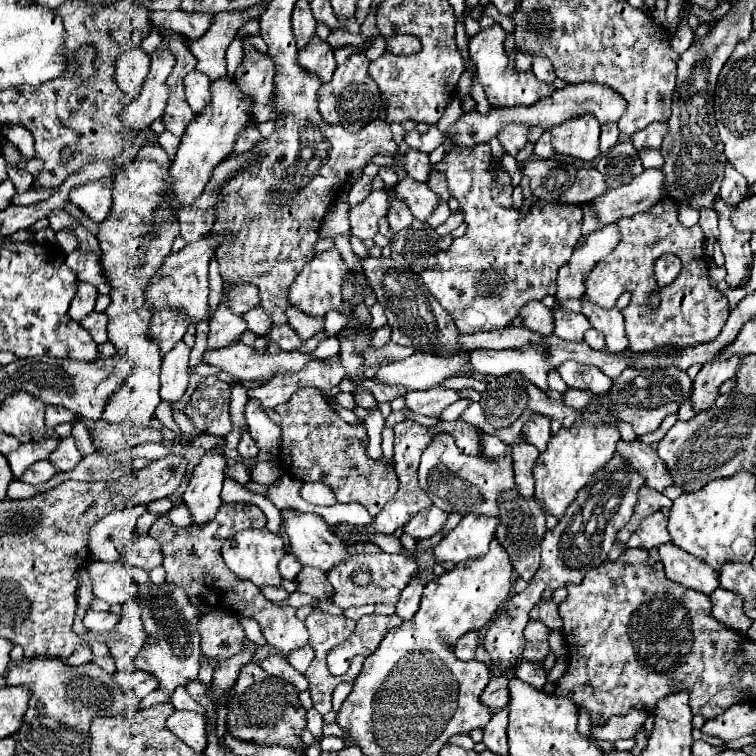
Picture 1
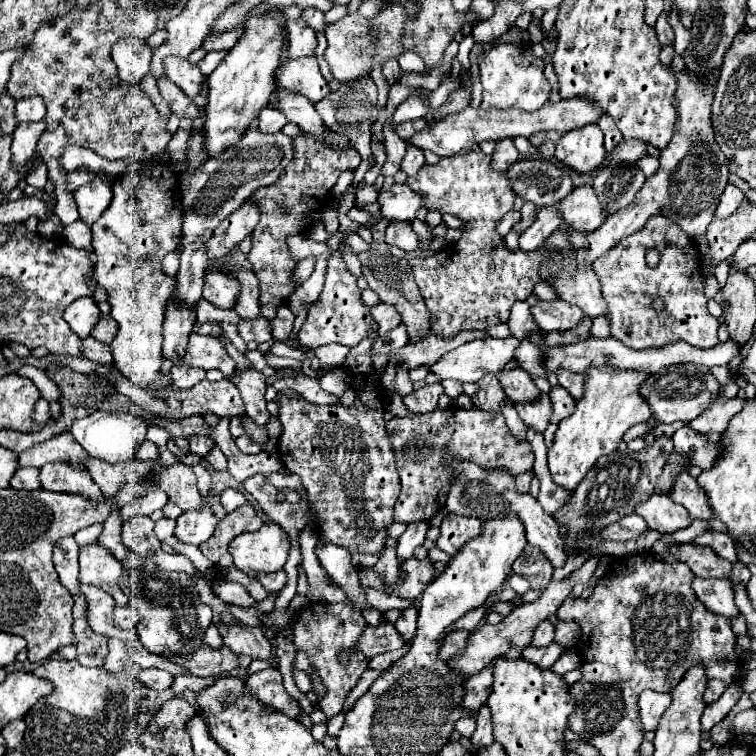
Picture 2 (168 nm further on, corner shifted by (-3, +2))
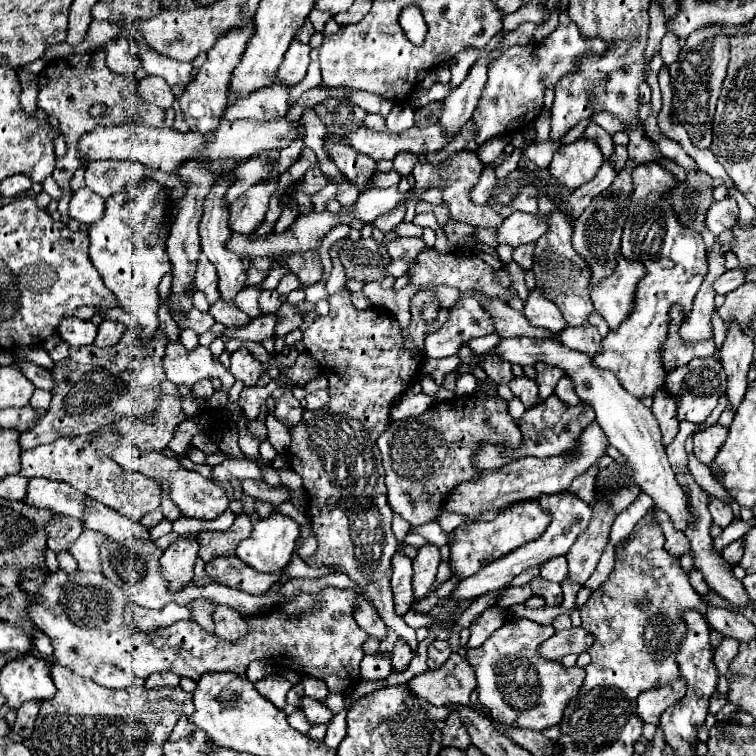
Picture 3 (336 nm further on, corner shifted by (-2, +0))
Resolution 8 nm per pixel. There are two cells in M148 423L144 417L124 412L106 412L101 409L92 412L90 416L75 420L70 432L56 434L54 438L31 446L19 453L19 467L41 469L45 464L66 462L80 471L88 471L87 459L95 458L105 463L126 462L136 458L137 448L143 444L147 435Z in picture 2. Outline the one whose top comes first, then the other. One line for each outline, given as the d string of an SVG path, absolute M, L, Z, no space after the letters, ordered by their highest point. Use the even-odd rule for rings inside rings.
M101 409L92 412L86 418L75 420L71 427L73 438L86 450L90 458L105 463L126 462L126 460L136 458L135 452L143 444L147 429L148 423L143 416L124 412L106 412Z
M72 431L56 434L54 438L31 446L19 453L19 467L33 467L41 469L45 464L66 462L80 471L88 471L87 459L90 458L86 450L78 445L73 438Z

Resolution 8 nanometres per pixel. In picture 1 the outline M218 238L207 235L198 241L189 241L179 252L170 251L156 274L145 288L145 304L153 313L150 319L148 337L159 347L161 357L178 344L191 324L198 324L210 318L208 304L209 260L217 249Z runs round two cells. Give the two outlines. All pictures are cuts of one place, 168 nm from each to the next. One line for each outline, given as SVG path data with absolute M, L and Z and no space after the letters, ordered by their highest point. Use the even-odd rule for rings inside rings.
M207 235L198 241L189 241L179 252L170 251L156 274L145 288L145 304L151 313L170 310L183 312L190 319L191 324L198 324L210 318L208 304L209 288L209 260L217 249L218 238Z
M164 310L153 313L150 319L148 337L159 347L161 357L178 344L186 334L190 319L183 312Z

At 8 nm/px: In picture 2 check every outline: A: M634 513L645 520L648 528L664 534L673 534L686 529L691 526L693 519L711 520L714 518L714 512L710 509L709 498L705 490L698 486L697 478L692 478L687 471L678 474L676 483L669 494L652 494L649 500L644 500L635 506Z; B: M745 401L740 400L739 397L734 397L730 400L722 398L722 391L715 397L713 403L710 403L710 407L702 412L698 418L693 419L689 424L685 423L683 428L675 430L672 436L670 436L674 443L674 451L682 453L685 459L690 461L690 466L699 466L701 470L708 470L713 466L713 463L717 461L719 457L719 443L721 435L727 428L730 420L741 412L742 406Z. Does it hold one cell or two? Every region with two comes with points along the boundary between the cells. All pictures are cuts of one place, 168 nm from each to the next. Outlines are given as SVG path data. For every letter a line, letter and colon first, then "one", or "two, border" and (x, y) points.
A: two, border (666, 496), (670, 497), (677, 504), (682, 505), (692, 519)
B: two, border (689, 424), (696, 432), (717, 443)

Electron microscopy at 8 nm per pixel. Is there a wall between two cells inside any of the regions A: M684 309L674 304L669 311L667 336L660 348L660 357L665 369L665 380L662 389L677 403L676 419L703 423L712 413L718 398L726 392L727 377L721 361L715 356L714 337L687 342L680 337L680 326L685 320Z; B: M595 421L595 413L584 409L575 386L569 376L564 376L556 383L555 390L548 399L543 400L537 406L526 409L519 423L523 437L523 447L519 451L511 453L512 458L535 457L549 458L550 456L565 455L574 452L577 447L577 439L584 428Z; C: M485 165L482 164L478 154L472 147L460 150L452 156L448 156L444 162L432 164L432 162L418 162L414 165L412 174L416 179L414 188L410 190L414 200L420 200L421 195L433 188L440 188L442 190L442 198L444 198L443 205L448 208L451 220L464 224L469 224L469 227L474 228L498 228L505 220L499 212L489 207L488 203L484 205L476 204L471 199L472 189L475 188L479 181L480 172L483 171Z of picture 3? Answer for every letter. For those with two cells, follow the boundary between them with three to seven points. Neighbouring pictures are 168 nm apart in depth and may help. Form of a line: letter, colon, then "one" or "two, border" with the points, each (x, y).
A: two, border (713, 355), (694, 357), (683, 365), (665, 371)
B: two, border (553, 394), (569, 405), (580, 405)
C: one

